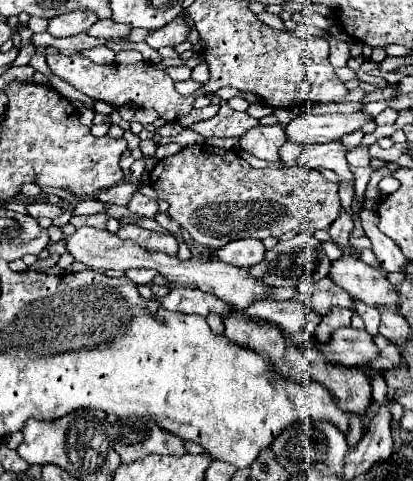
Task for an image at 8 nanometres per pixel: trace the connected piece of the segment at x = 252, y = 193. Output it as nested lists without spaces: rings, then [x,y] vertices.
[[[192,145],[156,163],[150,185],[168,201],[168,215],[180,223],[190,237],[206,247],[220,249],[234,239],[266,239],[286,233],[314,233],[328,229],[340,215],[338,183],[326,181],[316,169],[278,167],[254,169],[234,151]]]

